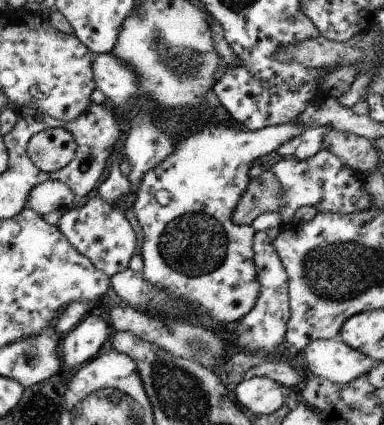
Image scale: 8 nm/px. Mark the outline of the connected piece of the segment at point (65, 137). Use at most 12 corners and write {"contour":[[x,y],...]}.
{"contour":[[66,129],[31,139],[30,157],[44,172],[66,168],[76,141]]}

